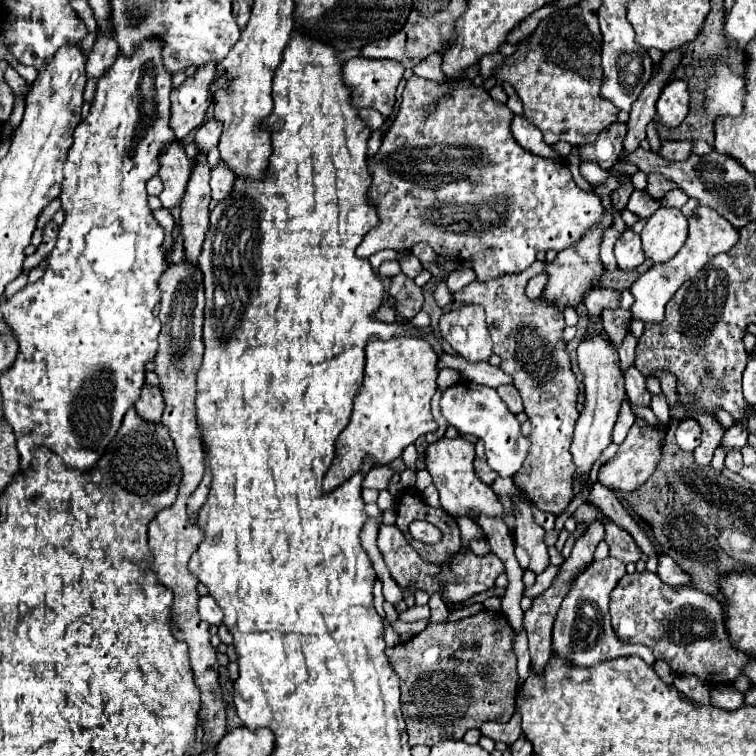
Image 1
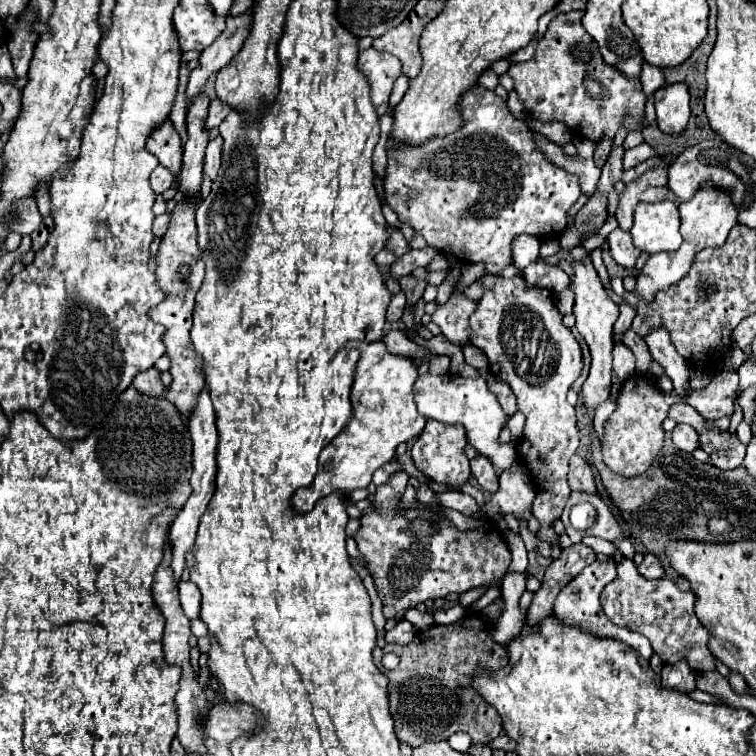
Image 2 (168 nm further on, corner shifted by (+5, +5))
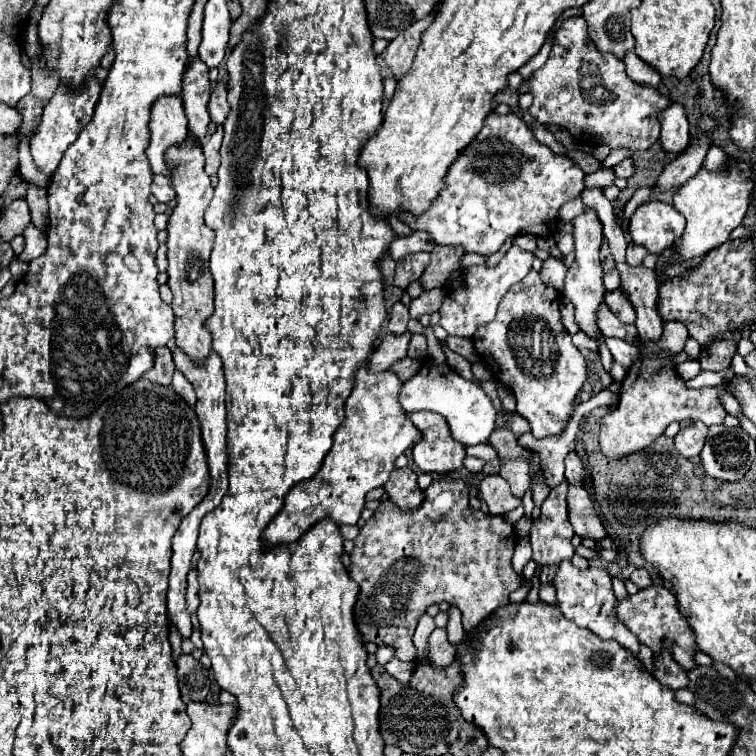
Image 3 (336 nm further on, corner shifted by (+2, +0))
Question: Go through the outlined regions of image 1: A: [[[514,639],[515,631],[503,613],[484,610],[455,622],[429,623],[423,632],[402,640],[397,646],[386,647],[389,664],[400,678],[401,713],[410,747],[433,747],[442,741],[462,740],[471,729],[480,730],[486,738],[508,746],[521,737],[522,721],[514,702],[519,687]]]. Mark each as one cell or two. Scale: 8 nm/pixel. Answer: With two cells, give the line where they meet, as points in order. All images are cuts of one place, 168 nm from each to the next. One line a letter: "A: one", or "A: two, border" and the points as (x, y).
A: two, border (516, 711), (507, 721), (489, 720), (480, 729)

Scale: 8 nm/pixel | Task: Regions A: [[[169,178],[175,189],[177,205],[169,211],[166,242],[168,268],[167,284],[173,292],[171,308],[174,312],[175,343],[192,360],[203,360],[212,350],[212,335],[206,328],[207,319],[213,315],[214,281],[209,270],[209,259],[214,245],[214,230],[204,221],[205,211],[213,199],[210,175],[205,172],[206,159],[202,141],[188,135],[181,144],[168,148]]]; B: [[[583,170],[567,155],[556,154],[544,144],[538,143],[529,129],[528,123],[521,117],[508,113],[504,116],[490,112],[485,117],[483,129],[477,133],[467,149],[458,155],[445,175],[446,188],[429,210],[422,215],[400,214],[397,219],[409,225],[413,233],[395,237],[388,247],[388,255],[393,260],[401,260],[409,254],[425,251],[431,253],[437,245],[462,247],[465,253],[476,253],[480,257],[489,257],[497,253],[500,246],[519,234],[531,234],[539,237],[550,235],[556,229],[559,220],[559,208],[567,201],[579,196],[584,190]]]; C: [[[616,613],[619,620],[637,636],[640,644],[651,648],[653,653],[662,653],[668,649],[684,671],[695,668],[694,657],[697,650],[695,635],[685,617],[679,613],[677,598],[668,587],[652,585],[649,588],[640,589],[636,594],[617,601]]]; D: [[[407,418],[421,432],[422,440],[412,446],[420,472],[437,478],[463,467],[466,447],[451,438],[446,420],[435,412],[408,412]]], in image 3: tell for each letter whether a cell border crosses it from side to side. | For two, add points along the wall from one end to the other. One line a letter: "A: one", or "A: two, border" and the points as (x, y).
A: one
B: two, border (413, 232), (415, 230), (424, 230), (437, 244)
C: one
D: one

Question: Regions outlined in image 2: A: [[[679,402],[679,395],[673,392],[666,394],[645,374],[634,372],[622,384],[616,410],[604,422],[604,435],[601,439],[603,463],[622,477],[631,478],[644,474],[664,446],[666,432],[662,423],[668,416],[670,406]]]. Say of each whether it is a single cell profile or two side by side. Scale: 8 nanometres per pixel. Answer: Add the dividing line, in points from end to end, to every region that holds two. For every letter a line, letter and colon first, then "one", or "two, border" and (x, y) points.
A: one

